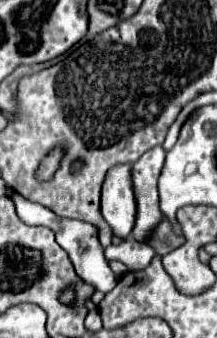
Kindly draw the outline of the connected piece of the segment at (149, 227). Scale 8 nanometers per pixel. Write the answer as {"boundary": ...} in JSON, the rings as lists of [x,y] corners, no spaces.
{"boundary":[[[155,146],[131,166],[131,182],[133,182],[135,202],[137,202],[137,216],[135,216],[131,238],[141,244],[149,242],[153,230],[163,220],[158,193],[158,178],[163,162],[165,162],[165,150],[161,146]]]}

